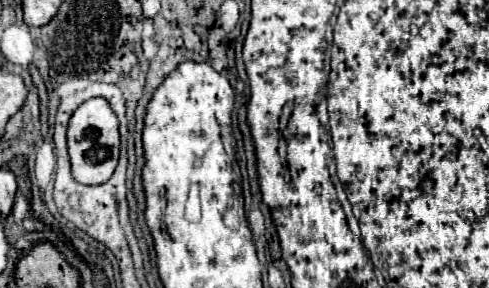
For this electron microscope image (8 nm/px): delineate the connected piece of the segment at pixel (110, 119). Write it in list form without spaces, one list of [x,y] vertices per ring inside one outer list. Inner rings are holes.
[[[95,97],[75,109],[75,113],[69,119],[67,145],[69,145],[69,157],[71,157],[71,171],[79,183],[101,185],[113,175],[119,161],[121,135],[119,135],[117,115],[111,109],[107,99]]]

